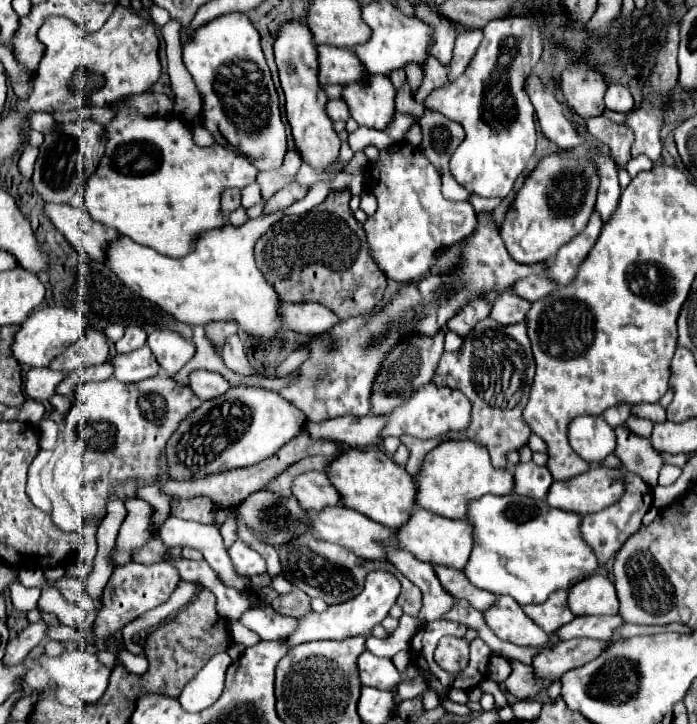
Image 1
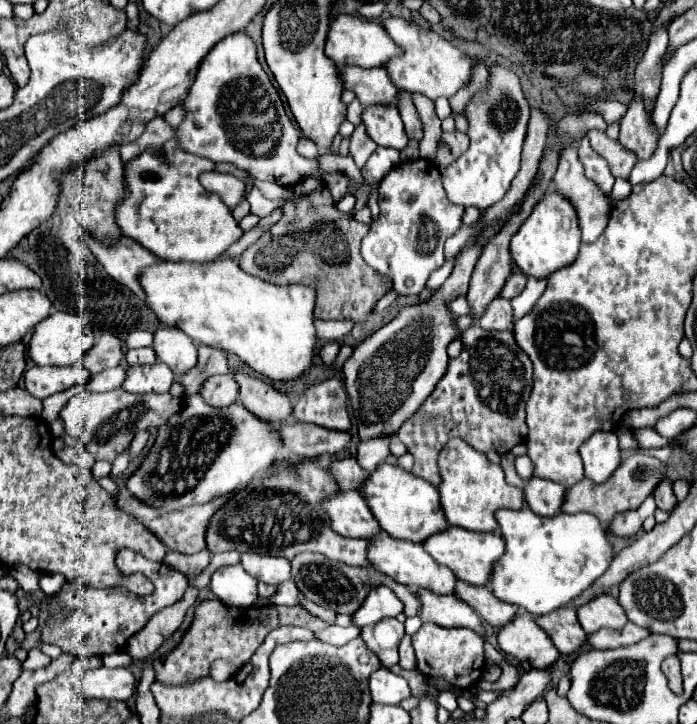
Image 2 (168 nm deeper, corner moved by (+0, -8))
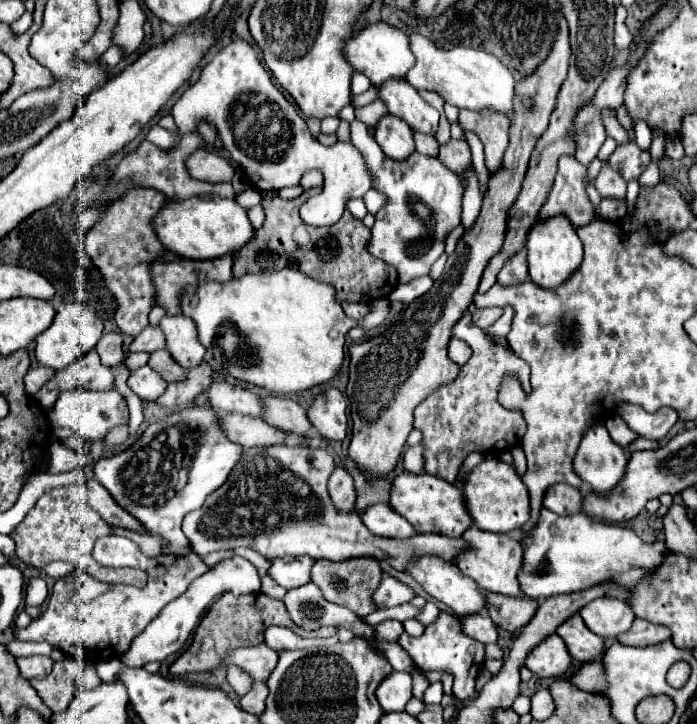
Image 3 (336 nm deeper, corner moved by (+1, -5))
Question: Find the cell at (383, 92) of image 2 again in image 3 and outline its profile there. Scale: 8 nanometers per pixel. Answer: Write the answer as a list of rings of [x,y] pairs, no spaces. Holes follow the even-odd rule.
[[[387,79],[377,87],[377,95],[391,115],[409,123],[415,131],[435,135],[439,111],[427,105],[405,79]]]

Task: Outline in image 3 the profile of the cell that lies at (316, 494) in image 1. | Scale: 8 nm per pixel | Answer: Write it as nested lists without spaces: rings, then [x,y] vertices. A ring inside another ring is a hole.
[[[377,503],[367,507],[361,513],[361,521],[373,535],[397,537],[397,539],[417,535],[417,531],[413,531],[411,525],[401,515],[397,515],[387,503]]]

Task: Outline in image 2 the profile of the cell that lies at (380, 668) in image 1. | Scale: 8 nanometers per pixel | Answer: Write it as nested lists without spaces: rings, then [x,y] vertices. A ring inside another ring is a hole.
[[[380,668],[378,672],[370,676],[370,692],[372,692],[374,702],[390,704],[390,706],[400,704],[404,698],[412,694],[408,682],[386,668]]]

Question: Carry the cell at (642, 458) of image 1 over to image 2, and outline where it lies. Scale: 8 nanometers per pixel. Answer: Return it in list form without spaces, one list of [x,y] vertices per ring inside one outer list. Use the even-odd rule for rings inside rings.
[[[664,480],[664,482],[656,488],[654,498],[656,498],[658,508],[660,508],[660,510],[666,510],[666,512],[672,512],[674,506],[678,504],[678,500],[676,500],[676,496],[674,496],[674,492],[672,492],[672,484],[670,484],[668,480]]]

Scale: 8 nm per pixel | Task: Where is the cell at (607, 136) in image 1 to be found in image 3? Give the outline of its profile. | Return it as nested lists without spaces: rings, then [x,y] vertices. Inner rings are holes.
[[[607,161],[601,167],[599,177],[595,179],[595,187],[601,193],[601,197],[625,197],[627,183],[623,181],[621,173],[615,171]]]

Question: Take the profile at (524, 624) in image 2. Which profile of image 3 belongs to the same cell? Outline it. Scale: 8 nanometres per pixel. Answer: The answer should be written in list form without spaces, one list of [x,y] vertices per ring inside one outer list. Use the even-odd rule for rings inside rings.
[[[553,633],[535,645],[525,659],[525,667],[537,677],[559,677],[571,667],[571,655],[567,653],[563,639]]]

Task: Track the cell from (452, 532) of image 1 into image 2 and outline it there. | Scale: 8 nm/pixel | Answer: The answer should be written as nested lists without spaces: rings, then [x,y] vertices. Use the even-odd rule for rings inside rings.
[[[450,526],[444,532],[438,532],[434,536],[430,536],[424,542],[424,550],[428,550],[428,554],[442,566],[448,566],[456,578],[460,578],[462,582],[474,584],[474,586],[486,586],[490,582],[492,576],[492,566],[496,564],[496,560],[502,558],[506,546],[504,546],[504,538],[500,538],[500,534],[496,532],[470,532],[458,526]]]

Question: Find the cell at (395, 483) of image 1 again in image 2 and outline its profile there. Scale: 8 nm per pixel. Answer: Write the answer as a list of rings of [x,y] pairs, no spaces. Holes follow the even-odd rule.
[[[380,464],[378,470],[362,484],[360,494],[366,498],[372,508],[380,528],[388,532],[392,538],[404,538],[412,542],[424,542],[428,536],[438,534],[448,528],[448,520],[444,518],[444,510],[440,510],[440,492],[430,482],[416,478],[414,474],[402,470],[400,466]]]

